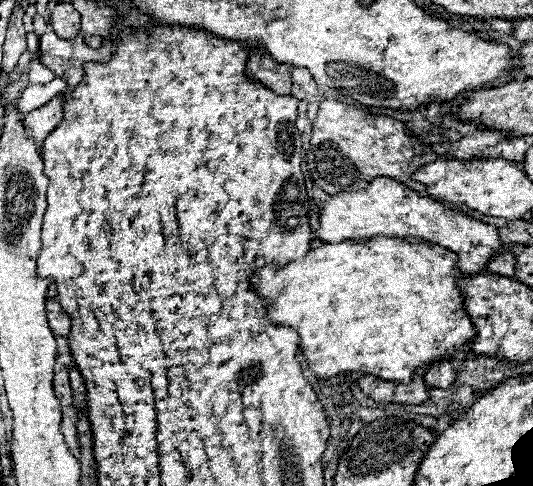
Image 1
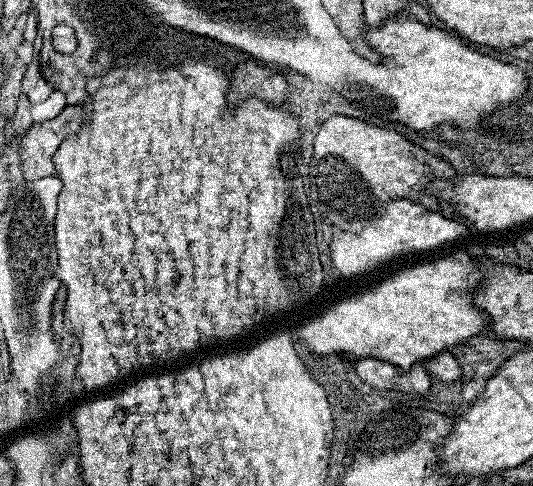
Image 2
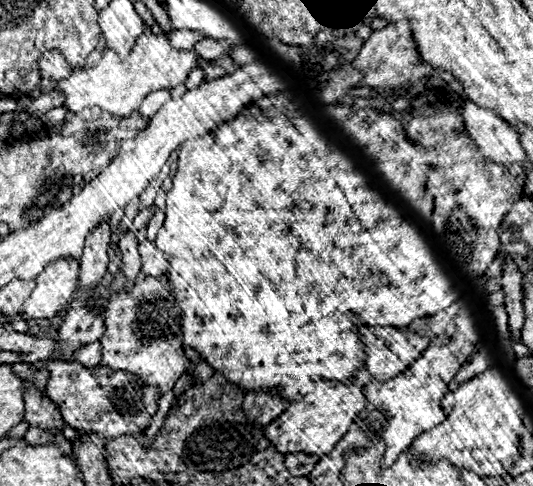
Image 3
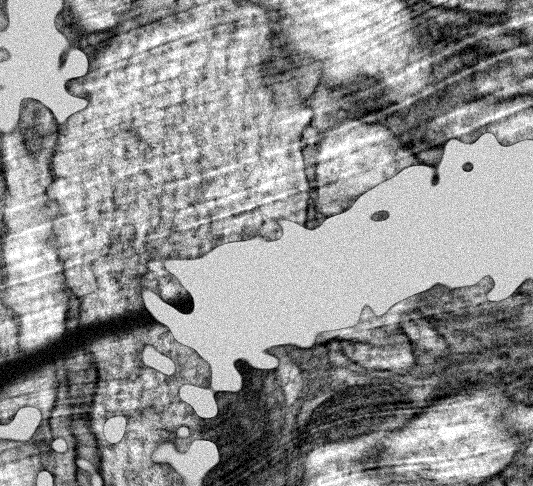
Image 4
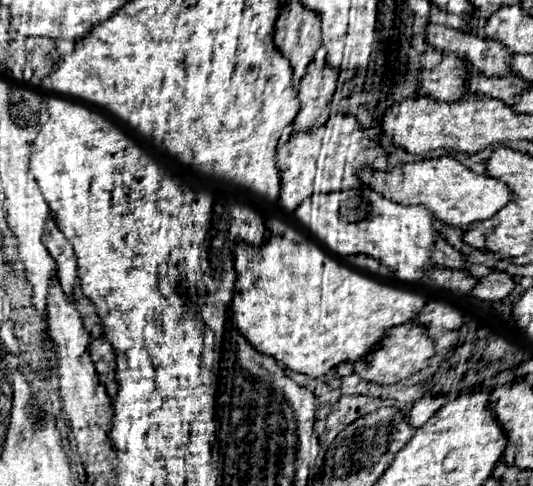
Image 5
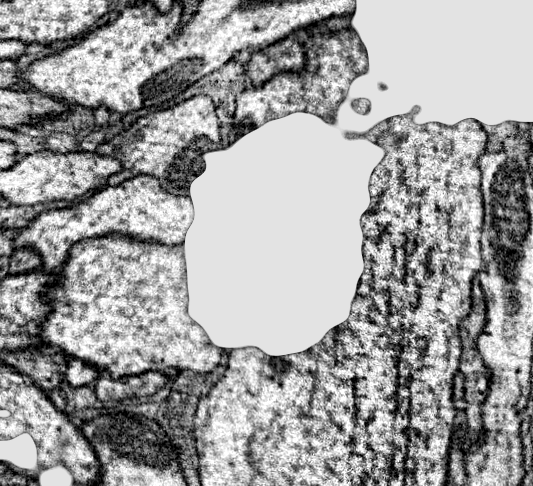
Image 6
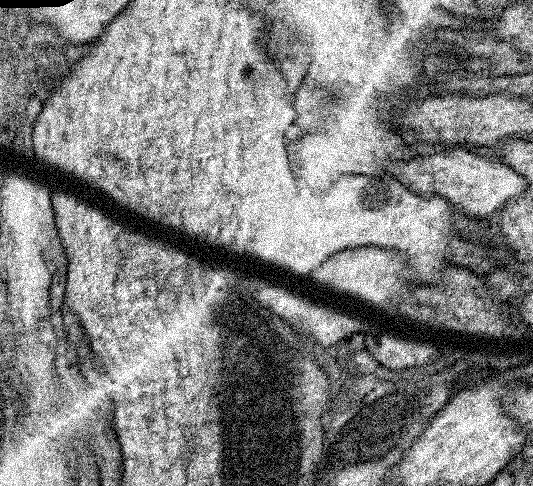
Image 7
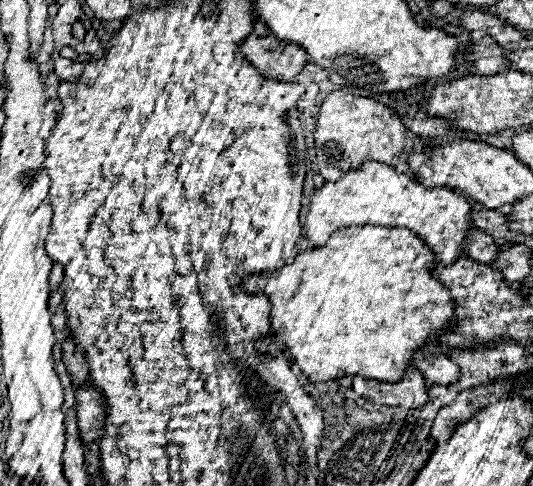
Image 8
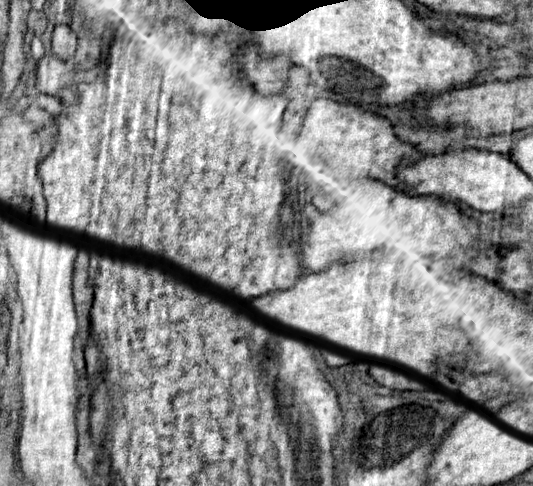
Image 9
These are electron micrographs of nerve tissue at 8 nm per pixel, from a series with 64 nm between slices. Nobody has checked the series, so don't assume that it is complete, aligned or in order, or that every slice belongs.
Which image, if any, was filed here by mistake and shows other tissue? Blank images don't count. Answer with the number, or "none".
3

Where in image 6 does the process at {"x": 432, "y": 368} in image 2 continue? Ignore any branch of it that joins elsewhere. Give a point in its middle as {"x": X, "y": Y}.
{"x": 78, "y": 373}

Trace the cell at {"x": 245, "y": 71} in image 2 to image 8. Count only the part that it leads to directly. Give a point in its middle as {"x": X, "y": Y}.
{"x": 277, "y": 60}

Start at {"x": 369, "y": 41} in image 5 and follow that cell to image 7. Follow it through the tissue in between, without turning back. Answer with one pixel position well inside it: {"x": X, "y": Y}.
{"x": 345, "y": 34}

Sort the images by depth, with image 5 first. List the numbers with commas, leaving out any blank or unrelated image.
5, 7, 4, 8, 9, 1, 6, 2

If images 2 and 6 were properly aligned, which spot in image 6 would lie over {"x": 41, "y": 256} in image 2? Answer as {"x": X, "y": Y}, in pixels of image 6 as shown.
{"x": 496, "y": 241}

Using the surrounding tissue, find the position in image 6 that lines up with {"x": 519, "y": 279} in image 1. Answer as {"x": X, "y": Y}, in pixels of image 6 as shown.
{"x": 11, "y": 271}

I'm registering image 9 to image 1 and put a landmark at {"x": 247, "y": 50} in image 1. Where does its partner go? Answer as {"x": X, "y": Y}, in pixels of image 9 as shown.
{"x": 226, "y": 49}

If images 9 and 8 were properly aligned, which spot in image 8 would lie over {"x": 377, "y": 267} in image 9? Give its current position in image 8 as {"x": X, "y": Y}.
{"x": 379, "y": 243}

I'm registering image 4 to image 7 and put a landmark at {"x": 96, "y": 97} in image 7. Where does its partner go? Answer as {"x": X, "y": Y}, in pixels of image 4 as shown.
{"x": 113, "y": 83}

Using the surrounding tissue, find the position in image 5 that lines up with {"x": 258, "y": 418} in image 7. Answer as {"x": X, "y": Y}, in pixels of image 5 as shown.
{"x": 256, "y": 435}

